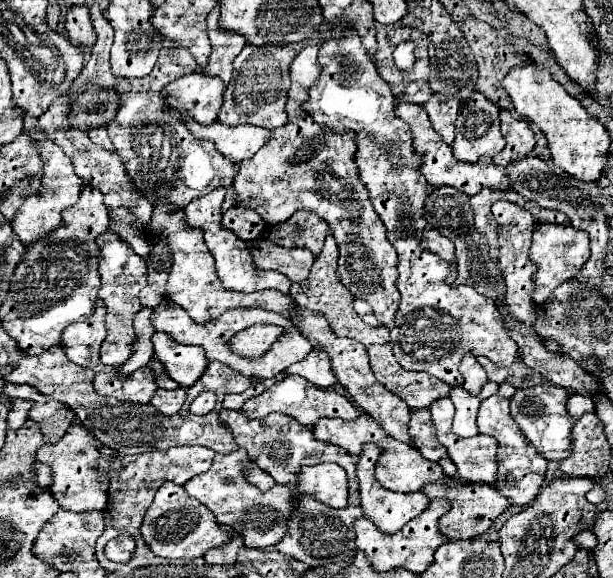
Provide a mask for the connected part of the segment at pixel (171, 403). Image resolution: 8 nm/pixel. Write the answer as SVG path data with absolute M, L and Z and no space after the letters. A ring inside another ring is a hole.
M179 386L177 390L163 390L163 388L157 388L151 404L161 410L165 416L173 416L181 410L183 402L187 398L187 390L183 386Z

